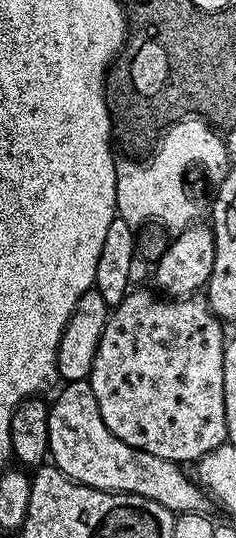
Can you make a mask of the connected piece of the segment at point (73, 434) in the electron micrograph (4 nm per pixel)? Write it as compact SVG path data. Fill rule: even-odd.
M82 379L81 381L73 381L72 383L64 382L58 388L59 396L56 397L55 403L52 402L50 404L51 412L49 413L49 459L54 466L58 467L59 470L64 471L65 474L69 478L71 478L74 483L80 483L81 485L85 485L86 487L92 487L93 489L97 489L98 491L113 491L117 495L136 495L137 497L145 497L149 501L157 501L157 505L165 505L165 509L169 509L170 511L174 511L179 515L184 515L185 513L193 513L194 511L203 513L208 509L207 503L209 504L209 496L206 491L203 490L202 487L199 486L198 482L190 474L187 475L182 466L177 463L171 463L167 459L162 459L161 457L153 457L153 453L145 453L141 449L137 449L133 445L125 445L125 441L121 441L118 439L114 433L110 431L110 429L105 425L105 421L101 417L101 409L97 405L97 397L93 393L93 389L91 388L90 382L87 379Z

